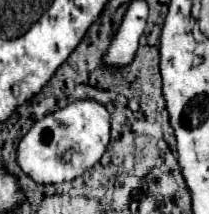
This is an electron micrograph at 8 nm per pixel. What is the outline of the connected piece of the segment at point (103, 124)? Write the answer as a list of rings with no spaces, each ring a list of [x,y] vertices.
[[[79,99],[63,109],[57,109],[55,113],[45,115],[23,135],[17,145],[17,163],[21,171],[35,183],[43,185],[57,185],[83,175],[99,163],[109,145],[109,121],[111,117],[107,109],[93,99]]]

